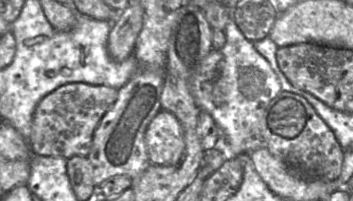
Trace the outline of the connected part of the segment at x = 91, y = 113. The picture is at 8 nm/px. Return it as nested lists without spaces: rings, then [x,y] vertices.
[[[67,83],[47,94],[38,103],[32,120],[29,146],[32,154],[64,157],[87,156],[94,132],[118,97],[118,90],[104,85]]]

